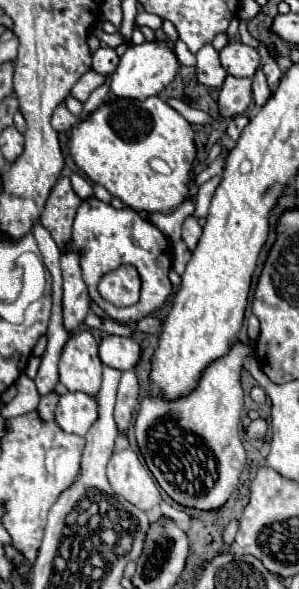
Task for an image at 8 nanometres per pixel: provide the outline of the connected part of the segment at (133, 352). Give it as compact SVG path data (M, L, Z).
M107 336L99 344L99 358L109 368L131 370L139 360L139 344L133 338Z

